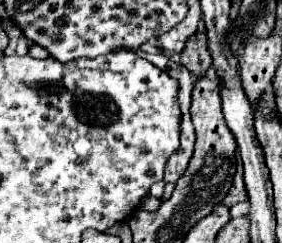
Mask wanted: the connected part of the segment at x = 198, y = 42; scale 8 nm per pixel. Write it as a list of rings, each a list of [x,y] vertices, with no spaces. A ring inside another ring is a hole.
[[[197,32],[195,38],[187,42],[187,50],[183,50],[179,64],[191,70],[191,74],[197,78],[207,76],[211,68],[211,56],[207,54],[207,38],[203,38],[203,32]]]

